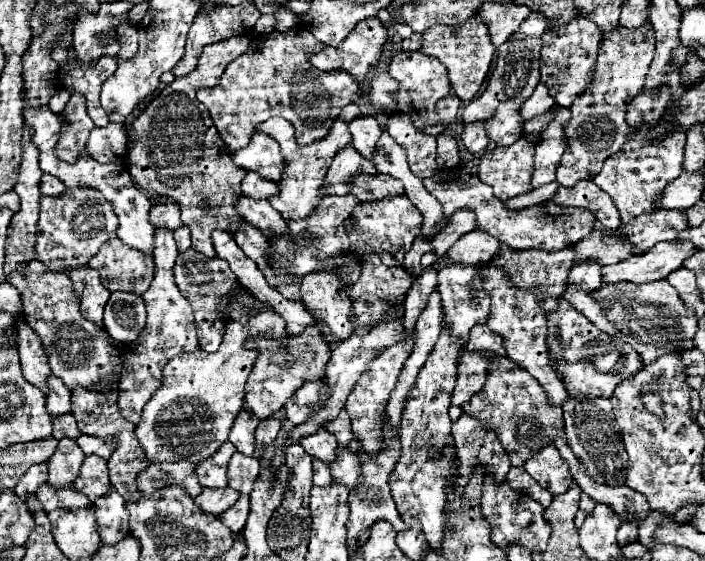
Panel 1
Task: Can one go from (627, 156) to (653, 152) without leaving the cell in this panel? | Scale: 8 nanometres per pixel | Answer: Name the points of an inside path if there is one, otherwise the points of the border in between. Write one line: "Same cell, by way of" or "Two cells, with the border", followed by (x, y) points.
Same cell, by way of (640, 152)

